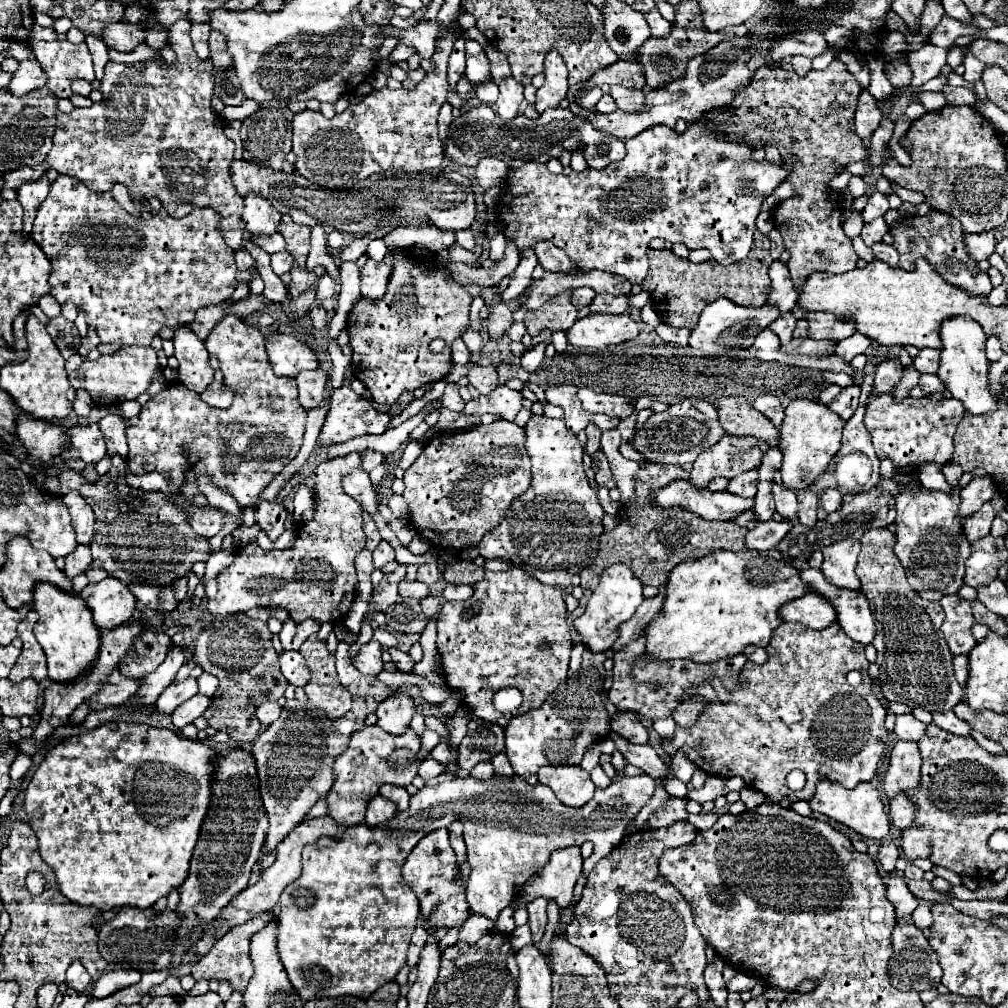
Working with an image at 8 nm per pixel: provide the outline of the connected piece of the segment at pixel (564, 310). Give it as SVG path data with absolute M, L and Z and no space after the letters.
M563 290L557 296L553 296L549 302L545 302L539 310L535 310L539 318L525 318L527 332L531 336L539 334L543 328L551 330L567 330L575 324L577 308L571 304L571 290Z

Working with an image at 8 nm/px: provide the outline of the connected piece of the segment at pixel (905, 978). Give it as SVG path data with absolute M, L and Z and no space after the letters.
M899 922L893 930L893 954L889 960L889 980L897 990L923 992L941 984L941 966L923 932L909 922Z

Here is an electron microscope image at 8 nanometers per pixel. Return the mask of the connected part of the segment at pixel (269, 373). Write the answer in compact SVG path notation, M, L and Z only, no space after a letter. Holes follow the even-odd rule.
M229 356L231 368L225 368L225 384L235 390L235 400L229 410L219 410L209 406L201 400L199 394L193 390L187 390L187 386L173 382L167 390L153 396L151 408L145 404L139 422L131 428L127 428L127 440L129 440L129 454L127 466L133 474L143 474L157 470L159 474L169 474L169 490L173 496L185 498L191 504L191 498L199 492L195 478L205 474L213 480L217 488L223 492L229 492L241 506L251 506L259 492L273 480L275 474L279 474L299 452L303 444L303 432L305 432L305 418L307 410L297 400L297 384L293 378L275 378L269 360L253 360L253 358L241 358L233 360ZM189 444L191 452L185 456L181 452L181 446Z

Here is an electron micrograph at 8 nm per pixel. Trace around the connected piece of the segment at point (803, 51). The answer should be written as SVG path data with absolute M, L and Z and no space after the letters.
M815 32L815 34L797 34L795 38L779 38L779 42L775 42L775 46L771 48L771 54L767 56L769 62L779 62L785 56L807 56L807 58L815 58L819 54L823 54L829 48L829 42L825 40L823 34Z

